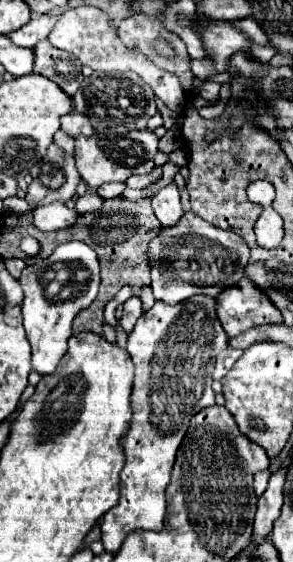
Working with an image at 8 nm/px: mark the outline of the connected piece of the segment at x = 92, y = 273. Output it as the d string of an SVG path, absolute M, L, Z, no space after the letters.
M69 242L59 248L49 258L37 260L23 268L19 284L23 288L21 316L27 332L27 340L33 348L33 370L43 374L53 374L59 360L67 352L67 340L73 334L71 324L79 310L87 308L99 288L99 260L97 254L83 242Z

